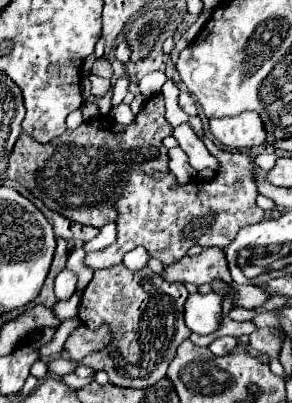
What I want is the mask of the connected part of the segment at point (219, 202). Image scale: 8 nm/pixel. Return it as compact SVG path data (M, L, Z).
M215 143L209 145L211 155L219 161L219 171L211 181L193 181L189 185L175 185L173 173L131 175L117 205L117 241L101 251L85 255L85 265L91 269L113 267L121 263L123 255L137 245L143 245L151 257L163 265L175 265L189 247L227 247L237 231L245 225L259 223L263 209L255 205L259 195L255 181L255 157L249 153L221 151Z

